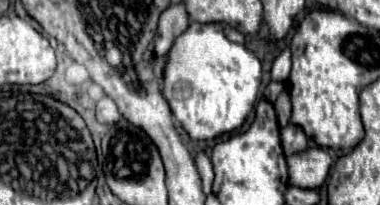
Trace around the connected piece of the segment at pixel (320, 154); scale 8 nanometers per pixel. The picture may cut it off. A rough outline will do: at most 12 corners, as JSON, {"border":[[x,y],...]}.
{"border":[[322,147],[288,157],[288,185],[318,189],[332,157]]}

